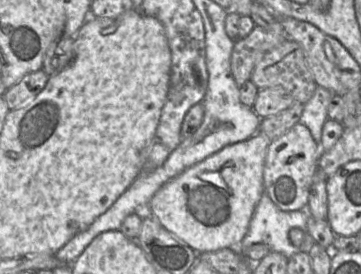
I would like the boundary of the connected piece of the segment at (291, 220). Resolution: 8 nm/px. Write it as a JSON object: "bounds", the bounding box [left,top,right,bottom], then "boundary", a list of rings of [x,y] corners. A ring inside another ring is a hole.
{"bounds":[228,192,316,258],"boundary":[[[264,192],[256,205],[246,235],[238,246],[228,249],[232,249],[236,253],[243,254],[243,251],[251,245],[261,243],[266,245],[269,248],[270,252],[281,253],[287,258],[290,258],[294,254],[300,252],[308,253],[313,245],[316,243],[315,240],[308,233],[307,223],[309,218],[310,215],[307,210],[281,210],[273,203],[269,195]],[[292,228],[299,228],[305,233],[304,241],[299,247],[294,246],[289,240],[289,231]]]}

